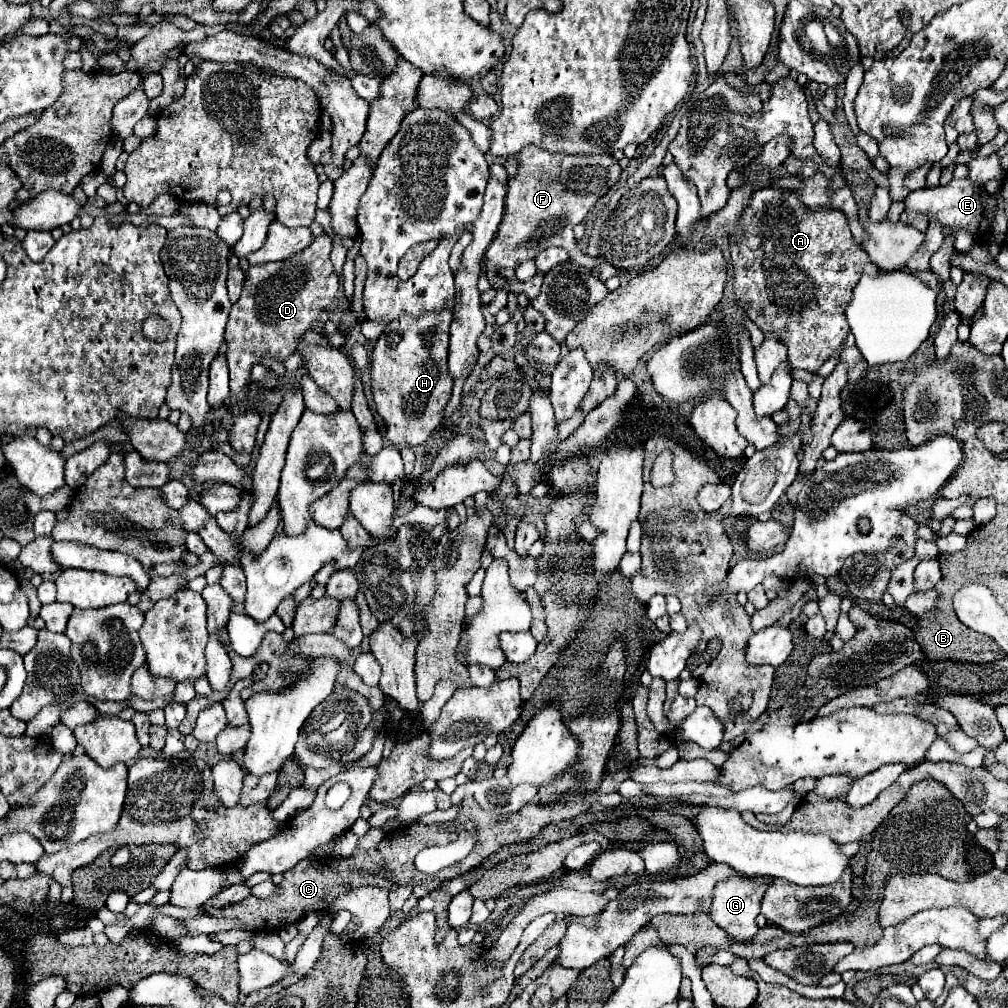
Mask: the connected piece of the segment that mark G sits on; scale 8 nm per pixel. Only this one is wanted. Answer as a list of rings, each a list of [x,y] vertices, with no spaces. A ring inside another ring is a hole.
[[[731,876],[727,880],[717,882],[715,890],[713,890],[713,904],[711,904],[711,918],[717,926],[721,926],[723,930],[727,930],[729,936],[747,942],[757,934],[757,924],[755,924],[755,916],[759,914],[759,904],[761,898],[767,890],[767,884],[763,878],[743,878],[743,876]]]

